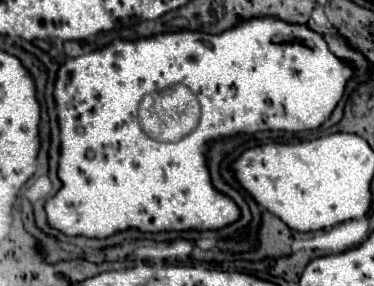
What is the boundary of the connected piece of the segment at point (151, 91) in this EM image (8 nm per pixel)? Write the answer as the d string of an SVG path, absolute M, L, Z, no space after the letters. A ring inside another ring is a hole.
M256 18L256 22L244 22L244 26L234 26L232 30L216 36L184 30L180 34L160 34L160 38L116 39L102 50L70 58L60 66L54 86L62 140L58 168L62 188L46 202L48 224L68 236L82 234L88 238L106 238L126 228L138 228L142 232L222 228L234 222L240 210L230 198L220 196L212 188L204 162L206 144L236 132L300 132L318 128L324 120L328 120L334 106L342 98L350 76L352 68L328 50L320 34L308 30L306 26L276 22L276 18ZM284 38L292 38L294 42L280 42ZM198 118L200 126L196 128ZM88 152L94 152L94 156L88 158Z

